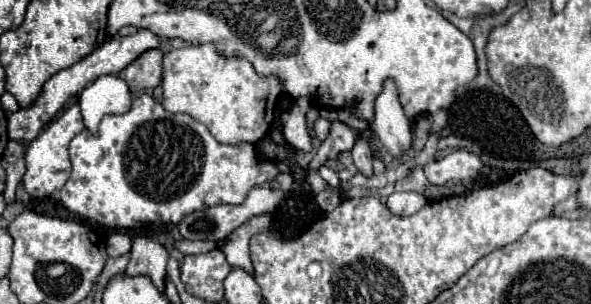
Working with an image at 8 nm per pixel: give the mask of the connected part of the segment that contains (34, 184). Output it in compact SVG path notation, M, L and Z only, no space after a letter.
M70 103L30 145L26 151L26 173L22 177L22 185L24 189L30 193L30 197L34 199L44 199L50 197L52 193L60 191L62 185L68 181L70 177L70 157L68 157L68 143L84 129L82 123L82 115L80 115L80 107L78 103Z

